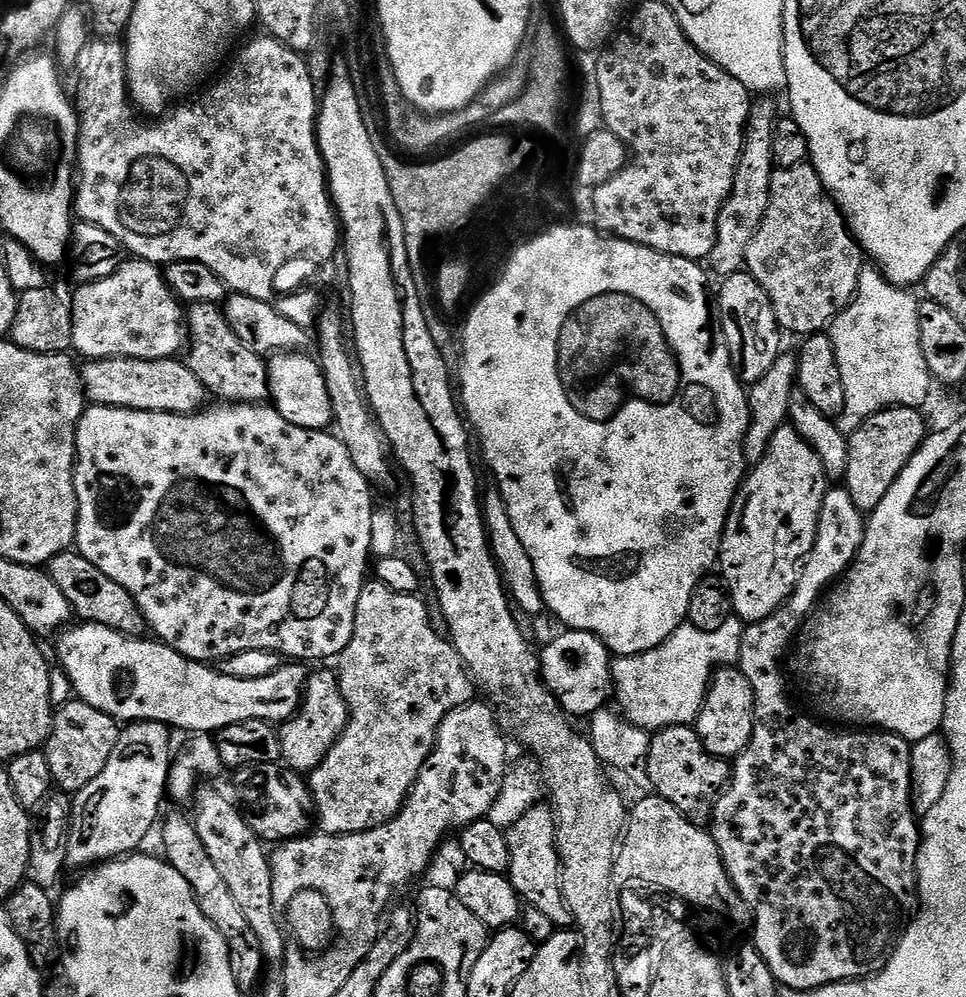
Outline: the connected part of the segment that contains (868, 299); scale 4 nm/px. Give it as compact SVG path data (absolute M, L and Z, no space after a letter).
M865 266L860 271L856 296L848 309L838 314L830 325L834 354L838 354L838 370L842 370L842 386L846 386L846 406L838 417L840 428L846 434L854 433L862 422L887 408L923 409L927 394L934 388L926 358L922 354L922 342L918 334L918 310L920 300L912 297L907 288L890 283L875 266Z

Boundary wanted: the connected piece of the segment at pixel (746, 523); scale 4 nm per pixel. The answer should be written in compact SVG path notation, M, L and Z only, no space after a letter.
M783 426L772 438L770 438L769 448L766 450L765 457L747 473L746 479L742 485L743 495L748 497L738 498L732 504L732 513L728 516L728 525L724 528L724 537L720 543L720 558L718 561L718 572L722 577L722 583L728 590L728 597L732 599L732 611L739 619L743 620L745 625L758 622L762 618L770 618L770 614L774 614L774 610L778 610L778 606L782 606L786 602L786 598L790 598L790 594L795 592L796 585L800 583L800 570L805 560L807 560L810 550L816 541L818 534L818 518L822 510L822 502L824 496L828 492L830 481L828 475L824 472L822 462L818 458L818 454L814 454L811 446L804 441L802 434L798 434L798 430L791 426Z

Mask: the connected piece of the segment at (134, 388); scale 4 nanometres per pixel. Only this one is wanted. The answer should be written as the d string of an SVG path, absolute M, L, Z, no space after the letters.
M102 358L87 361L80 368L80 381L84 383L84 394L87 403L102 408L129 408L143 412L169 412L189 416L205 407L206 393L202 382L188 369L183 359L143 360L142 358Z

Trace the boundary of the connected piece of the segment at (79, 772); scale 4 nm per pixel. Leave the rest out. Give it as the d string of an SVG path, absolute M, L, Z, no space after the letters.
M72 698L69 704L55 709L52 733L48 736L46 755L55 787L67 794L75 794L90 784L105 769L110 754L117 745L121 725L102 710L94 710L86 701Z

